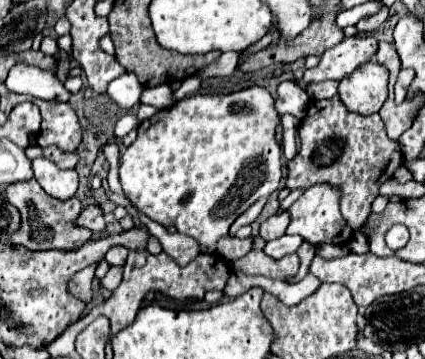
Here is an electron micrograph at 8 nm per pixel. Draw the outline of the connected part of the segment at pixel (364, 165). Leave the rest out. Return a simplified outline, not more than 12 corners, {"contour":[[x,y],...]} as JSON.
{"contour":[[311,101],[287,187],[343,189],[351,229],[403,165],[377,113]]}

